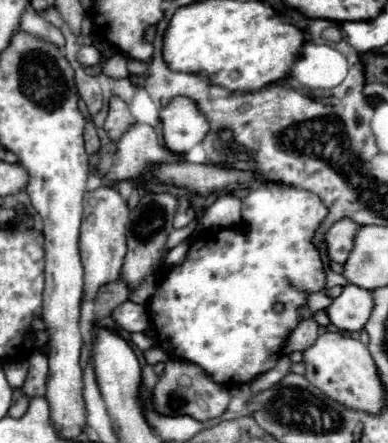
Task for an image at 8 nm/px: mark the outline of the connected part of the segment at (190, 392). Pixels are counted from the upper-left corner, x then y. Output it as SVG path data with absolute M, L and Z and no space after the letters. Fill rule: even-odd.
M169 358L165 362L165 374L159 378L155 386L155 408L165 416L187 414L187 416L193 416L195 420L205 422L221 416L227 410L229 400L231 400L231 392L227 386L209 380L203 368L197 368L197 364L191 364L179 358Z

